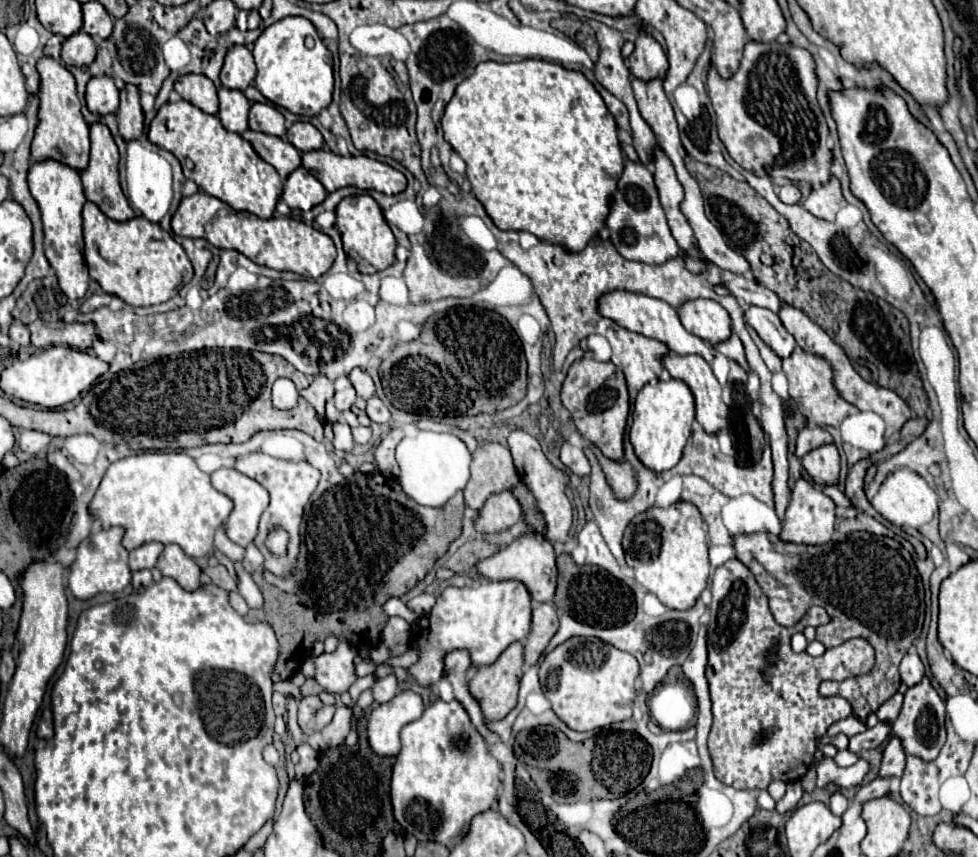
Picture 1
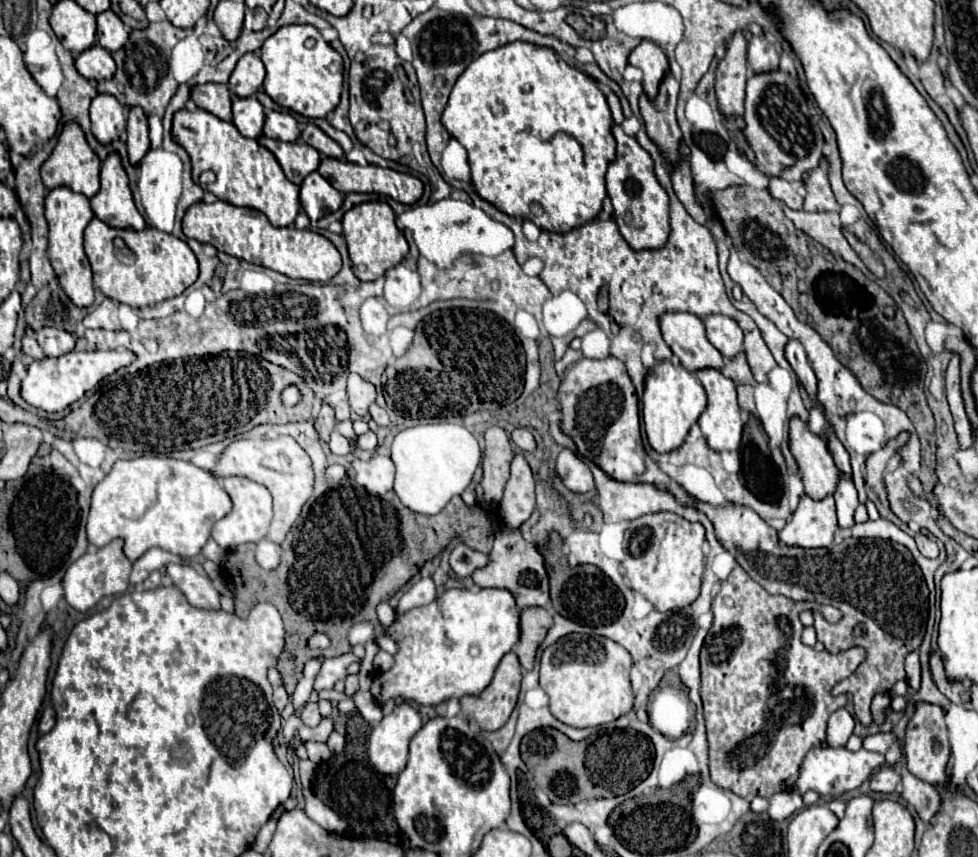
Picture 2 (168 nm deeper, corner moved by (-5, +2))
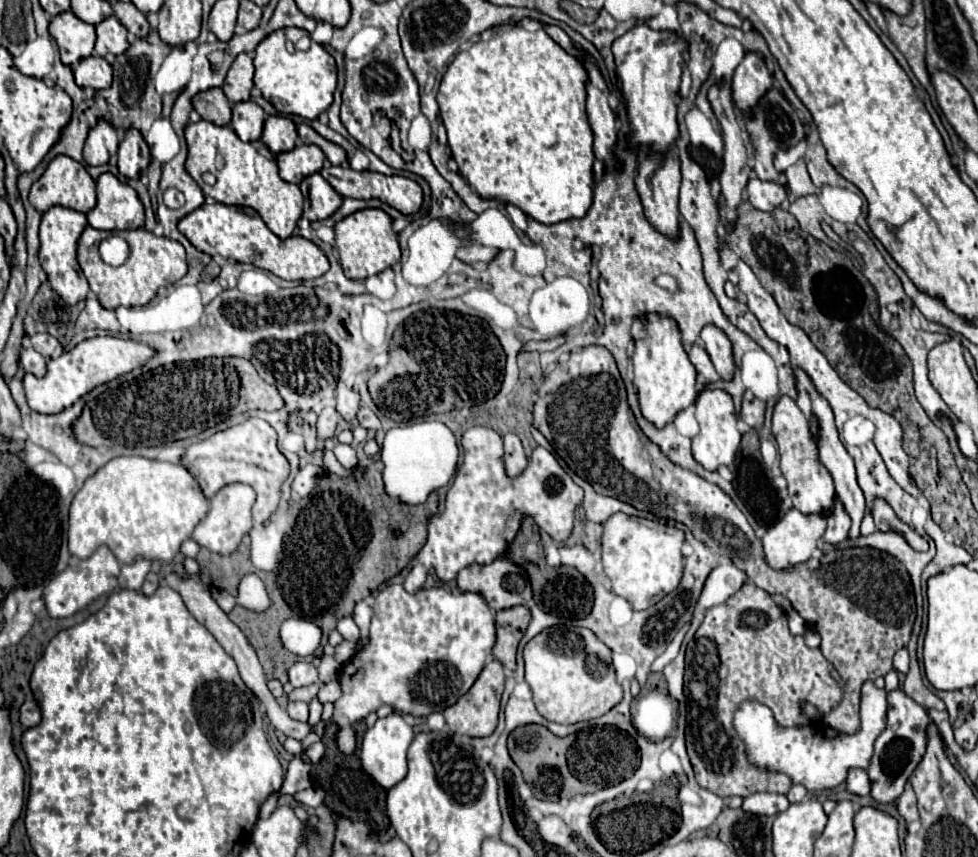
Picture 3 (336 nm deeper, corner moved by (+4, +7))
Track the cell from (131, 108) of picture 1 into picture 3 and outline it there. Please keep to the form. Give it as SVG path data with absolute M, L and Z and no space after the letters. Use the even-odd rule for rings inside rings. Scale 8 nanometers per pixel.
M129 129L119 143L119 173L127 179L137 179L151 163L149 147L137 129Z

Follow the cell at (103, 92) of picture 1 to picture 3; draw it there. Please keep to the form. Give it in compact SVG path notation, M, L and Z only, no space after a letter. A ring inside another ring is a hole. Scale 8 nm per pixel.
M99 121L95 129L91 129L91 137L87 137L87 145L83 149L83 159L87 165L105 165L111 157L117 155L119 135L107 121Z

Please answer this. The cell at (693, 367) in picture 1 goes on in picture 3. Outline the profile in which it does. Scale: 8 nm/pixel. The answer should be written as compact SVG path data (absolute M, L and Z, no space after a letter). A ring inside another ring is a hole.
M703 391L695 403L695 417L699 421L701 431L693 437L693 457L695 461L705 467L707 471L717 471L723 465L731 465L737 457L739 443L741 443L741 433L737 431L737 415L731 397L721 391Z

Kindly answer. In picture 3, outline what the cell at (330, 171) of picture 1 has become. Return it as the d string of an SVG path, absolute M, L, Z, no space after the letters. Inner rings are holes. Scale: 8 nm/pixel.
M325 165L321 169L323 179L327 179L327 183L341 195L341 197L353 197L353 199L379 199L391 207L395 207L399 213L403 215L413 215L421 209L423 203L423 191L421 187L407 179L407 177L399 177L399 175L381 175L381 173L373 173L373 171L353 171L351 167L333 167L333 165Z

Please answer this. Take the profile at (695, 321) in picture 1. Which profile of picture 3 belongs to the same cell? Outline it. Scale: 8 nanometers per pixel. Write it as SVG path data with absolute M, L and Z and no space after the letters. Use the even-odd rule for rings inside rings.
M707 325L707 329L703 329L701 333L701 339L721 379L731 381L735 371L735 361L731 353L731 341L727 341L727 335L719 333L719 329L715 329L713 325Z

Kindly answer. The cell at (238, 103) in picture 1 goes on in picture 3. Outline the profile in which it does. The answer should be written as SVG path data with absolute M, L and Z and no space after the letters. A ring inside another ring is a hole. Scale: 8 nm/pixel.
M241 101L233 107L231 127L235 129L235 133L239 135L241 141L249 143L249 141L257 141L261 137L265 119L267 119L267 115L257 103Z

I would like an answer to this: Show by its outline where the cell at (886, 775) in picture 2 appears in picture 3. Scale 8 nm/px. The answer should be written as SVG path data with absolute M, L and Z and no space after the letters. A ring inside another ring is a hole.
M849 769L845 785L847 785L849 793L861 795L861 797L869 795L869 791L871 791L871 781L869 781L865 769Z

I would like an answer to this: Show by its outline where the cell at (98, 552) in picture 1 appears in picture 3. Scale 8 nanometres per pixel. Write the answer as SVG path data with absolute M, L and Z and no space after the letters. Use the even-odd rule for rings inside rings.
M101 545L89 559L83 559L83 561L69 565L59 577L55 577L45 587L43 599L45 599L49 617L63 619L63 617L75 615L77 611L81 611L89 603L93 603L97 597L115 591L117 589L117 577L119 577L119 563L117 563L115 555L105 545Z

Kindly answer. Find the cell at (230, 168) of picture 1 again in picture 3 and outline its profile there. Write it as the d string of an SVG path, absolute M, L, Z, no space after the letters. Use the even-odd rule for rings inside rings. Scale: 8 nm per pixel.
M209 121L187 125L185 139L189 147L185 169L205 195L223 205L243 205L255 209L279 239L293 235L303 213L303 195L297 185L291 185L279 177L277 155L271 153L263 141L243 143L229 125L219 127ZM203 173L213 173L217 179L215 185L207 185L203 181Z

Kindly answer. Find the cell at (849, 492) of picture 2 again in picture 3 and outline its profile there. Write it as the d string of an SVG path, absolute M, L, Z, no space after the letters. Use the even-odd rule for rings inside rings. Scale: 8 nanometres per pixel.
M839 499L835 501L835 509L831 511L831 517L827 517L827 531L823 535L823 541L829 545L837 545L849 535L849 517L843 513L843 505L839 505Z

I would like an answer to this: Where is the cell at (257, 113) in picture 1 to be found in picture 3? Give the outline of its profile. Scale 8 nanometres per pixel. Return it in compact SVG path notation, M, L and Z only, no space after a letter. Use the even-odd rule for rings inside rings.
M267 117L265 127L263 127L263 137L261 141L273 151L273 153L283 153L291 151L297 143L297 129L295 123L287 117Z

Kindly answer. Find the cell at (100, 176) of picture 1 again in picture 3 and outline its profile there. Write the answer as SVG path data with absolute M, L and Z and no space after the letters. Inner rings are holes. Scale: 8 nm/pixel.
M103 173L97 179L97 207L91 213L87 213L87 219L93 229L101 229L101 231L141 229L145 225L145 209L143 209L143 203L139 201L135 189L121 183L115 175Z

